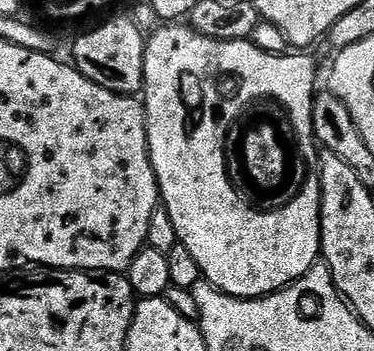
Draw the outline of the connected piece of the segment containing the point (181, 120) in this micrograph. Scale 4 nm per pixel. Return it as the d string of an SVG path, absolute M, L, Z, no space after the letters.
M163 24L160 25L160 30L155 35L150 35L147 38L147 47L145 48L145 72L143 73L143 92L141 95L141 101L143 104L143 115L147 121L147 150L151 154L151 163L153 164L153 172L157 176L157 184L159 185L159 197L161 199L161 205L169 212L169 220L173 220L173 228L177 228L177 236L179 237L179 245L189 248L190 254L193 256L193 260L197 260L197 268L201 268L203 278L210 282L216 290L220 290L223 294L228 294L234 298L263 298L266 294L275 294L279 290L283 290L287 286L292 286L297 279L301 276L305 276L305 272L309 272L309 268L313 268L317 265L321 258L321 247L319 245L319 175L318 173L308 173L307 181L303 183L299 194L289 204L285 204L280 210L252 210L251 207L243 203L243 199L237 196L237 192L231 187L231 182L225 177L226 161L225 161L225 125L223 122L230 123L233 116L240 113L241 108L254 106L262 103L263 98L276 98L278 105L282 107L288 118L291 120L291 126L295 129L295 140L299 143L303 151L303 160L307 163L308 167L315 168L319 165L319 155L321 153L320 147L315 140L315 129L313 128L313 104L315 103L315 95L317 93L317 87L315 87L315 66L311 63L310 53L307 52L288 52L286 54L270 54L269 52L261 52L261 48L257 48L255 43L250 40L233 40L232 42L226 42L225 40L209 40L209 36L201 36L197 31L191 29L187 24Z

